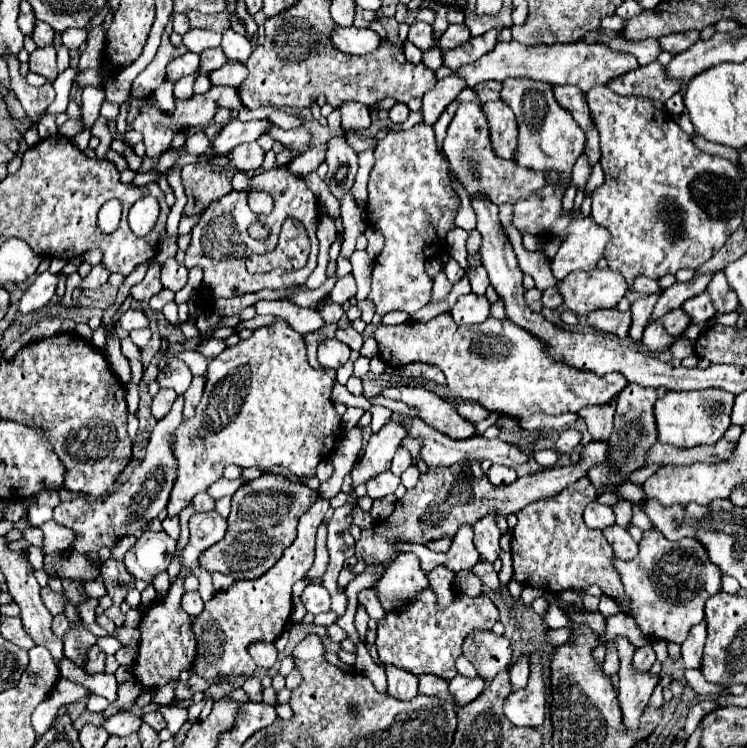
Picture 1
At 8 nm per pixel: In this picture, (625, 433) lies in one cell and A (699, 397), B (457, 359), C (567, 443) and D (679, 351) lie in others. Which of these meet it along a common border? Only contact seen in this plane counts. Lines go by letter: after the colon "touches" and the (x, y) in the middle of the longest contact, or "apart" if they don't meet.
A: touches (655, 420)
B: touches (621, 391)
C: apart
D: apart

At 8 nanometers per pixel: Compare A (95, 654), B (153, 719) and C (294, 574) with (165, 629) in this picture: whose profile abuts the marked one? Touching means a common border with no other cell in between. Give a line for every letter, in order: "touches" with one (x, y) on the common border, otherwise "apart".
A: apart
B: apart
C: touches (196, 643)

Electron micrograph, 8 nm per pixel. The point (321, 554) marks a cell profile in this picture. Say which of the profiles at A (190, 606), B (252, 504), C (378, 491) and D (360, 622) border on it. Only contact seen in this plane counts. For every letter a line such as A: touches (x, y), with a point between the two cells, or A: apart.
A: apart
B: apart
C: apart
D: apart

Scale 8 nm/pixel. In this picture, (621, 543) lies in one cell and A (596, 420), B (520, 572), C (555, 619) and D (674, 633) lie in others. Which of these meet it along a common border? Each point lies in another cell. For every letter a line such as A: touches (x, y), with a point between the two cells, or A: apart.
A: apart
B: touches (609, 544)
C: apart
D: touches (629, 560)

